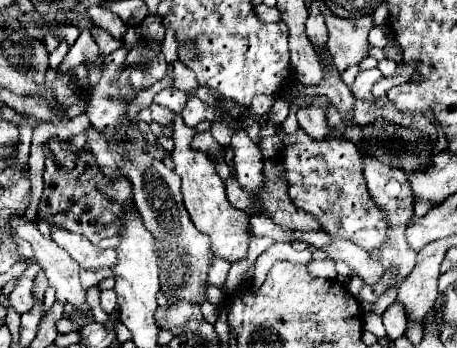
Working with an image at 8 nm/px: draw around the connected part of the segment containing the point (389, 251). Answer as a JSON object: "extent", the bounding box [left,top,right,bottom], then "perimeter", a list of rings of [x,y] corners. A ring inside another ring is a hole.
{"extent":[379,230,417,284],"perimeter":[[[391,230],[389,244],[381,248],[379,262],[385,266],[385,270],[389,270],[389,268],[397,268],[399,270],[397,280],[395,280],[395,284],[399,284],[413,270],[415,256],[417,256],[417,252],[407,246],[405,230]]]}

